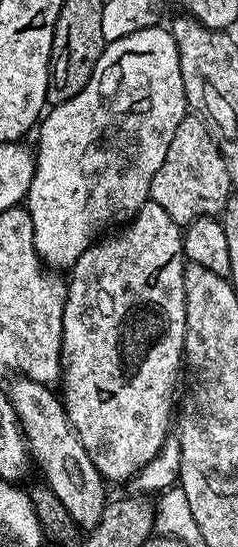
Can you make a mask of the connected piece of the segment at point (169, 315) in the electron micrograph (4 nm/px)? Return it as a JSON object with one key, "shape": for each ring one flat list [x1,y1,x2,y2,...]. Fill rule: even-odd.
{"shape":[[148,199,140,207,139,212,122,226,118,231,104,236,95,242,77,259,77,263,69,270,71,281,66,282,67,302,63,312,63,359,61,362,61,400,67,410,67,417,71,421,75,433,88,452,93,463,96,464,97,471,103,477,104,482,122,481,127,483,135,477,139,471,158,452,162,445,169,438,173,429,173,409,171,413,171,400,176,400,175,380,180,380,181,366,184,364,183,344,185,343,185,283,183,282,183,267,185,258,183,256,183,229,173,219,169,219,168,213,162,209,157,202]]}

